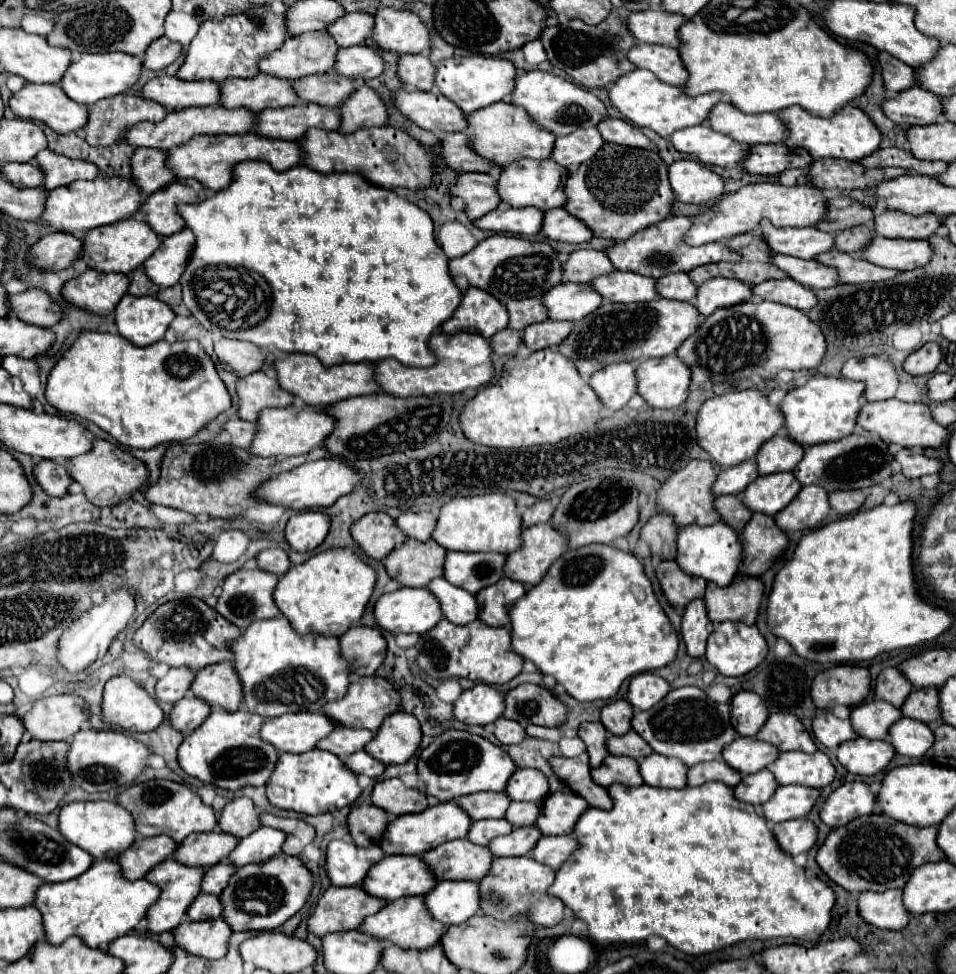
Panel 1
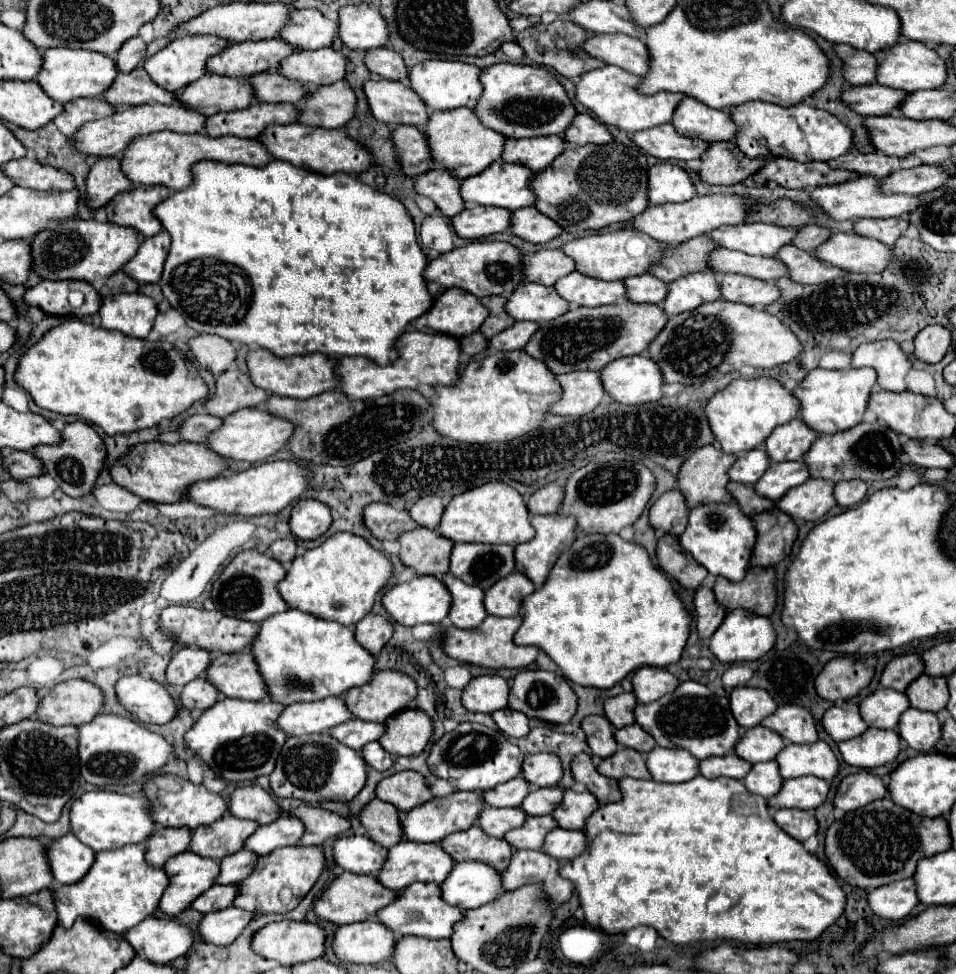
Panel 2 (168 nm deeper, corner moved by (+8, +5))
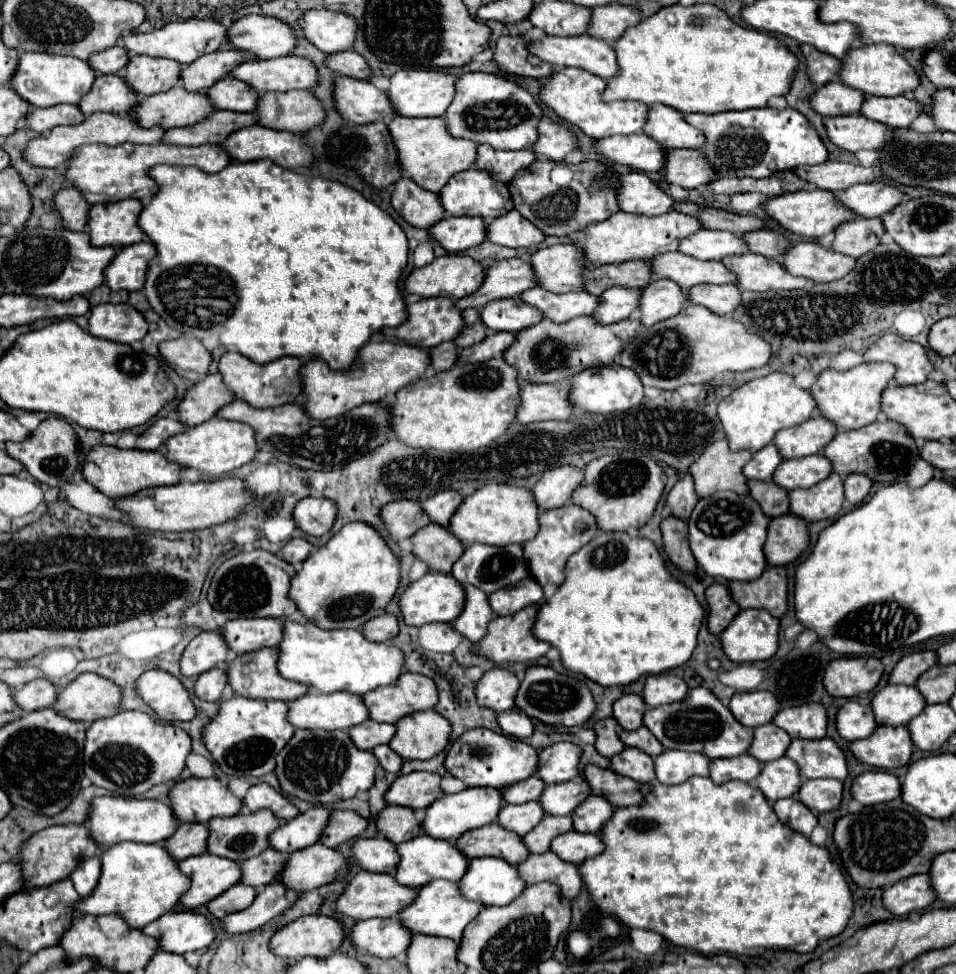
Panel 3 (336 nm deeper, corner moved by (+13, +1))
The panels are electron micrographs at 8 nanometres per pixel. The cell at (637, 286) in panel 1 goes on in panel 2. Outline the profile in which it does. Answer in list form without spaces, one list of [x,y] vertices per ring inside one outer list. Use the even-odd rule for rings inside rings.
[[[571,272],[569,276],[557,280],[555,290],[559,296],[563,296],[565,300],[577,306],[603,306],[603,304],[615,304],[625,298],[623,280],[613,280],[613,282],[593,280],[577,272]]]

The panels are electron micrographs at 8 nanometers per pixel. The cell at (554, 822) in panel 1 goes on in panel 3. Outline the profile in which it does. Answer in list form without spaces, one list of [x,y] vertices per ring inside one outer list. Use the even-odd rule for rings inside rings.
[[[588,796],[572,814],[574,820],[574,828],[578,832],[600,832],[600,828],[604,828],[604,824],[612,818],[614,808],[612,804],[608,804],[608,800],[604,800],[604,796]]]

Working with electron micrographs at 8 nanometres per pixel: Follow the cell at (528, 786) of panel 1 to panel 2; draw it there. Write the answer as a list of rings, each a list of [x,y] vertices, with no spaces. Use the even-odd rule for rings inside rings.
[[[541,752],[541,754],[529,754],[523,762],[521,776],[529,780],[529,786],[533,788],[547,788],[555,786],[559,778],[563,776],[563,768],[557,756]]]

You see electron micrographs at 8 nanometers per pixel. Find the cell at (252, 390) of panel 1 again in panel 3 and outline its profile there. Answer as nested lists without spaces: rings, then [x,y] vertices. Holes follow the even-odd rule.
[[[208,374],[184,394],[176,414],[184,426],[196,426],[214,418],[214,414],[232,400],[234,394],[224,386],[220,374]]]

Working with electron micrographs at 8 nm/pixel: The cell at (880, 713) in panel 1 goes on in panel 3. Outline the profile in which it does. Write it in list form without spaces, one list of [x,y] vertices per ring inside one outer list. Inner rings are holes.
[[[888,684],[882,688],[874,700],[872,710],[878,724],[886,726],[906,726],[914,716],[926,708],[926,700],[916,686]]]

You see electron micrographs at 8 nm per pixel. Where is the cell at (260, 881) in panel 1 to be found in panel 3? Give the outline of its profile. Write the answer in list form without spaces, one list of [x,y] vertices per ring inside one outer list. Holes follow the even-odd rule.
[[[314,844],[288,856],[278,882],[288,886],[292,892],[308,892],[324,884],[344,880],[346,876],[348,858],[324,844]]]

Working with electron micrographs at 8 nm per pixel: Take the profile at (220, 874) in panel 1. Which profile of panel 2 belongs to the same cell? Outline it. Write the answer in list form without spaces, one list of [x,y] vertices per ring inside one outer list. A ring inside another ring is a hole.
[[[241,850],[235,854],[225,856],[225,860],[219,860],[219,876],[217,876],[217,884],[237,884],[241,882],[245,876],[249,876],[249,872],[253,870],[257,854]]]

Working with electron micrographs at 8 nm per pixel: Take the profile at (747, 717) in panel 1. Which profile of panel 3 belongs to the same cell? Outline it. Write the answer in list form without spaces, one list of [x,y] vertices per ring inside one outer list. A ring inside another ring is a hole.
[[[754,690],[754,692],[736,692],[730,700],[730,710],[736,720],[744,726],[756,728],[774,720],[780,704],[776,696],[768,690]]]

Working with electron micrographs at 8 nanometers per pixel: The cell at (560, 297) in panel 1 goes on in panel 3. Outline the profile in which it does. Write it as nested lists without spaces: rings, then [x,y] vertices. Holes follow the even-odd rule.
[[[504,298],[488,302],[480,310],[480,318],[492,332],[506,330],[516,334],[522,328],[538,324],[542,320],[542,314],[518,298]]]

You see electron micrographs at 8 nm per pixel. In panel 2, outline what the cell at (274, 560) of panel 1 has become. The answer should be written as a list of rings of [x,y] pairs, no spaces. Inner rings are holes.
[[[283,538],[283,540],[275,540],[271,546],[269,546],[269,552],[275,560],[279,560],[285,568],[289,568],[291,560],[295,558],[295,540],[293,538]]]

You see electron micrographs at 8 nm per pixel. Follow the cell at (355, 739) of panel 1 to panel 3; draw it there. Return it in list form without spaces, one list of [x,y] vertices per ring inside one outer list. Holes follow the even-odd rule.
[[[366,720],[356,728],[350,728],[350,738],[362,750],[372,750],[378,744],[388,744],[396,732],[394,724],[382,724],[374,720]]]

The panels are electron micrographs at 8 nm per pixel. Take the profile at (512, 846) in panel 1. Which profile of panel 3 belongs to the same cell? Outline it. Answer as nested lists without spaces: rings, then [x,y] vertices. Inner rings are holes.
[[[546,816],[532,832],[528,832],[524,836],[524,842],[530,848],[530,852],[542,854],[542,852],[550,850],[550,842],[556,836],[566,834],[570,830],[574,830],[570,816]]]

